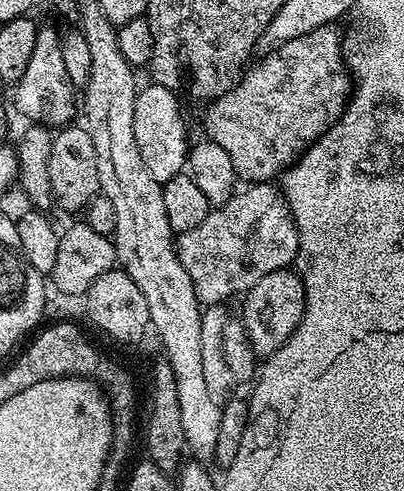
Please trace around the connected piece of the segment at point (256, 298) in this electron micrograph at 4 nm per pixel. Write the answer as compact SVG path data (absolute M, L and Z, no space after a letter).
M288 268L272 271L245 293L244 300L242 322L247 345L257 357L269 358L288 342L301 322L306 304L303 279Z

